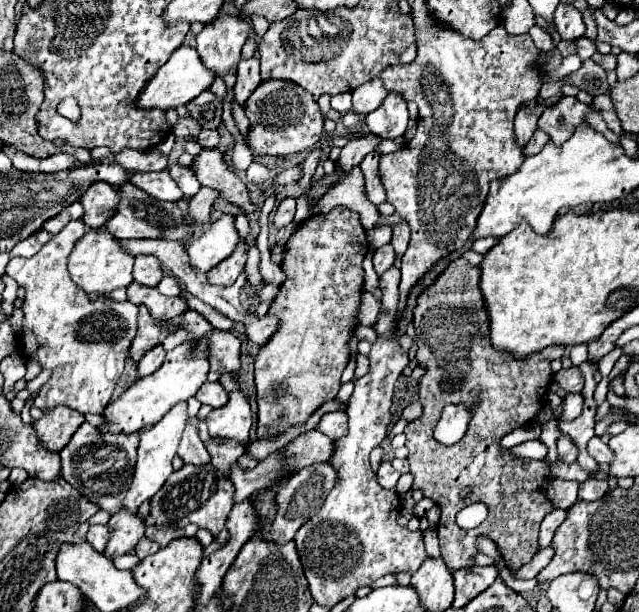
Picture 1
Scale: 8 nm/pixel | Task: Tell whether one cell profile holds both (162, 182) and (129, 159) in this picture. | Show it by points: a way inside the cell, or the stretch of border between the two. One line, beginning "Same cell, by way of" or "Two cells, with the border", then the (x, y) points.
Two cells, with the border (130, 173), (134, 173), (134, 171), (148, 172), (161, 171), (166, 169)

